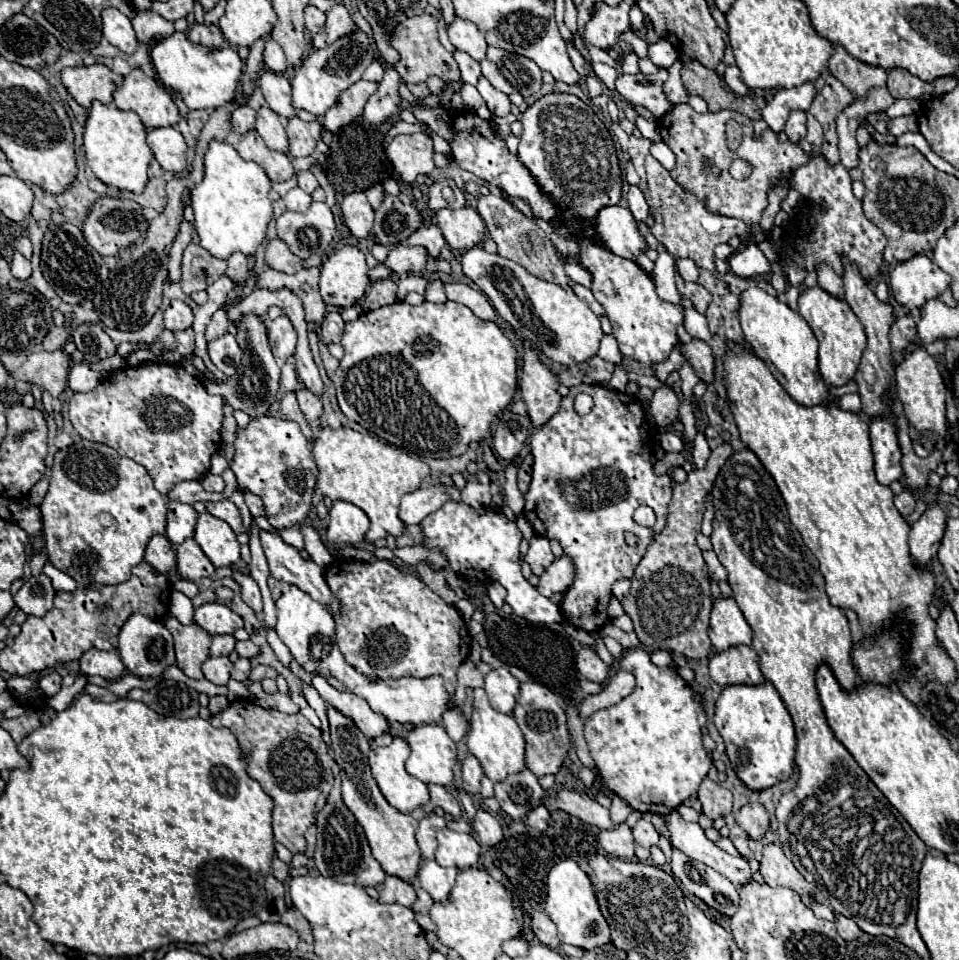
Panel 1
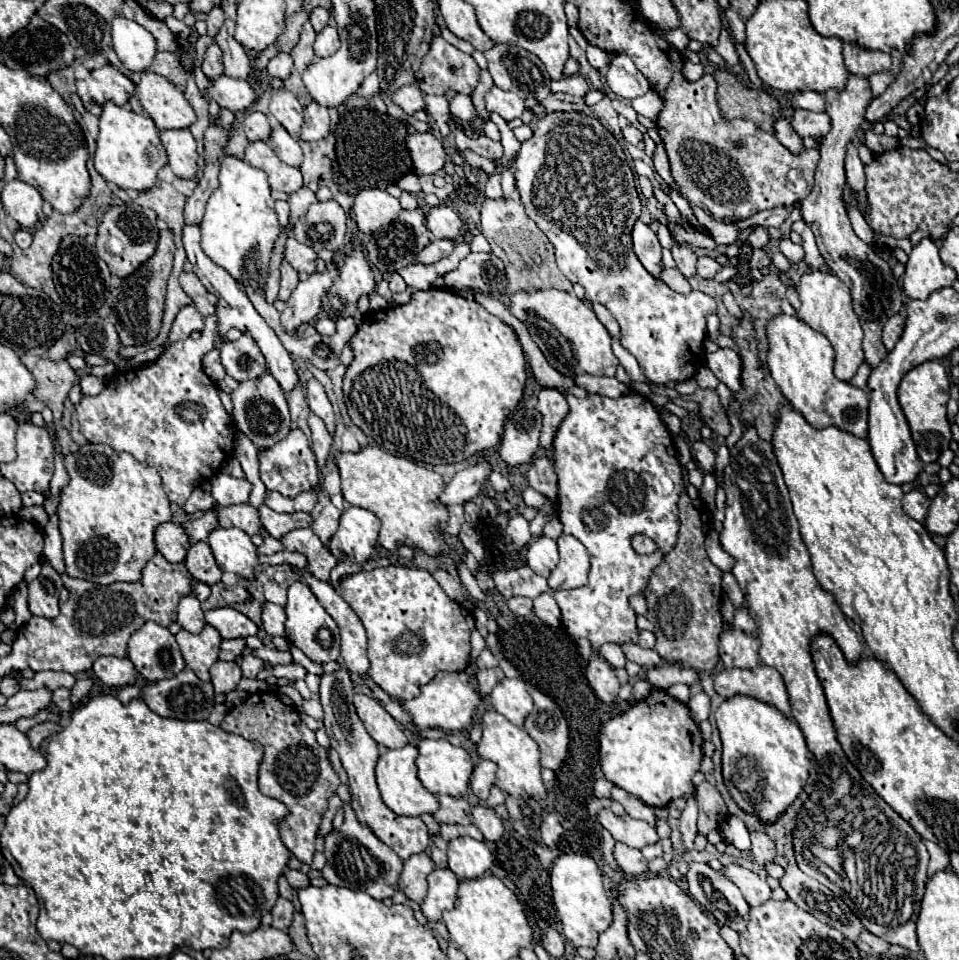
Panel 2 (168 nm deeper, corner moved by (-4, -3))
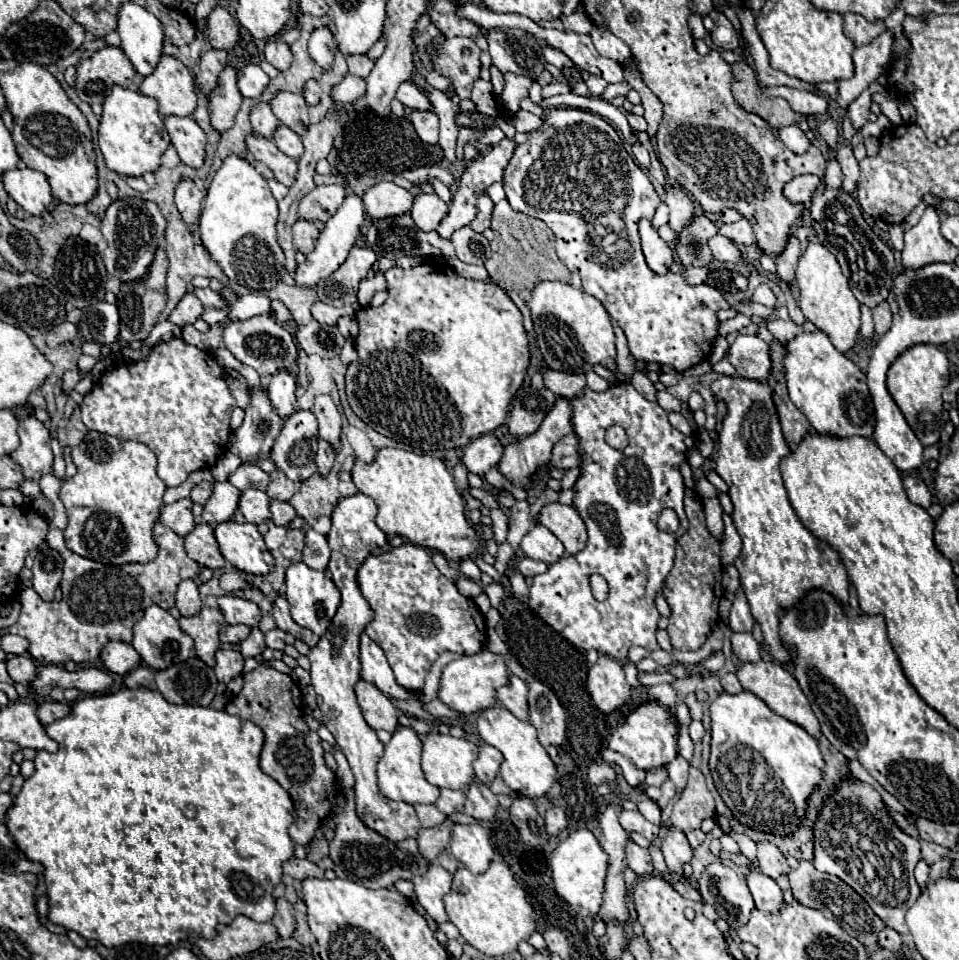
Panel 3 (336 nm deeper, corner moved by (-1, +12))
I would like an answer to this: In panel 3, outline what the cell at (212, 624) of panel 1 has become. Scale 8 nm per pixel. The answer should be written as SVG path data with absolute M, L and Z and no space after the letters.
M220 596L218 606L228 624L256 626L260 620L260 608L250 600L236 598L236 596Z

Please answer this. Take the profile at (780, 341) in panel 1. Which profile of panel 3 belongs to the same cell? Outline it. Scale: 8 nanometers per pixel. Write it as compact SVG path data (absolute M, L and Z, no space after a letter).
M824 330L800 332L784 342L784 372L790 400L820 434L866 436L874 432L874 408L864 372L838 352Z

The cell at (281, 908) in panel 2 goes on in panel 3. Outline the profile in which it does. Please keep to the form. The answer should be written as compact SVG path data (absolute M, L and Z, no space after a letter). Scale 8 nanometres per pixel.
M286 898L276 900L276 914L272 918L272 924L278 928L282 938L292 936L292 932L294 932L294 908Z

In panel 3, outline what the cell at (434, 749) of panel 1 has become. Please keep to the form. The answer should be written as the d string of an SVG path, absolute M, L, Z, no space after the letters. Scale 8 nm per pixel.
M430 732L422 738L422 770L430 784L438 788L466 790L474 780L472 762L478 756L478 746L464 738L442 736Z

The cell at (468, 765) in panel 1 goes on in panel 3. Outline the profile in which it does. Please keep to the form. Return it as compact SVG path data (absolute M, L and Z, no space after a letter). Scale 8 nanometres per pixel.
M482 744L480 746L480 756L474 762L474 774L476 774L476 778L482 784L488 786L496 778L498 768L500 768L500 762L502 762L502 754L494 746Z

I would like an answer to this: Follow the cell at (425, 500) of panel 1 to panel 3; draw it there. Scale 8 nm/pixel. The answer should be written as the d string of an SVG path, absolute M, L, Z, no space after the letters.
M484 434L480 438L474 438L468 446L464 446L462 452L462 464L468 472L474 472L478 476L484 476L494 464L500 462L504 452L504 446L494 434Z

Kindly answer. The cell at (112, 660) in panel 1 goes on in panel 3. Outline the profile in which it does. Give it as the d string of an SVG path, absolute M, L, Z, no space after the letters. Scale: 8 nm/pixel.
M108 642L102 652L100 658L104 662L104 666L118 676L128 674L130 670L134 670L140 664L140 654L132 648L132 644L126 642Z

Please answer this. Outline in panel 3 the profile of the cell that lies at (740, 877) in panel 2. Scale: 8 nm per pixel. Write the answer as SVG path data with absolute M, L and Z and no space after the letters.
M750 870L746 874L746 882L748 888L752 892L752 898L756 902L758 910L766 910L766 912L776 912L782 904L782 890L778 888L778 884L762 874L760 870Z

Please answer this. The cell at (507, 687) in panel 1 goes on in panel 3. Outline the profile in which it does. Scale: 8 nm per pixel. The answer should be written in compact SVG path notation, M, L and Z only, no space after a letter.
M510 676L508 684L500 686L496 690L496 698L500 700L500 704L510 710L516 718L520 720L528 720L528 704L526 704L526 696L528 696L528 686L524 680L520 680L518 676Z

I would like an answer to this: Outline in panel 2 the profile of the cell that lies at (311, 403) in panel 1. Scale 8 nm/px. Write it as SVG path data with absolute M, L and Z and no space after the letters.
M309 415L309 427L311 427L311 445L313 445L313 453L317 457L319 467L325 467L327 463L327 455L331 449L331 435L327 435L327 427L323 427L323 421L317 415Z

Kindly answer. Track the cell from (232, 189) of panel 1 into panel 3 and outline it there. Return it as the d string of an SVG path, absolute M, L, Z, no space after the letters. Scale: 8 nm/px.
M228 156L214 174L204 198L200 238L230 282L252 290L270 290L280 282L284 274L284 254L276 242L276 218L278 206L268 182L246 158Z

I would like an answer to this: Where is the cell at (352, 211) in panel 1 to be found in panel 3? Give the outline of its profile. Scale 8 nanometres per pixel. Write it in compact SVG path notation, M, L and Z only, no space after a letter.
M380 180L362 194L362 200L370 218L386 218L408 212L414 196L390 180Z

